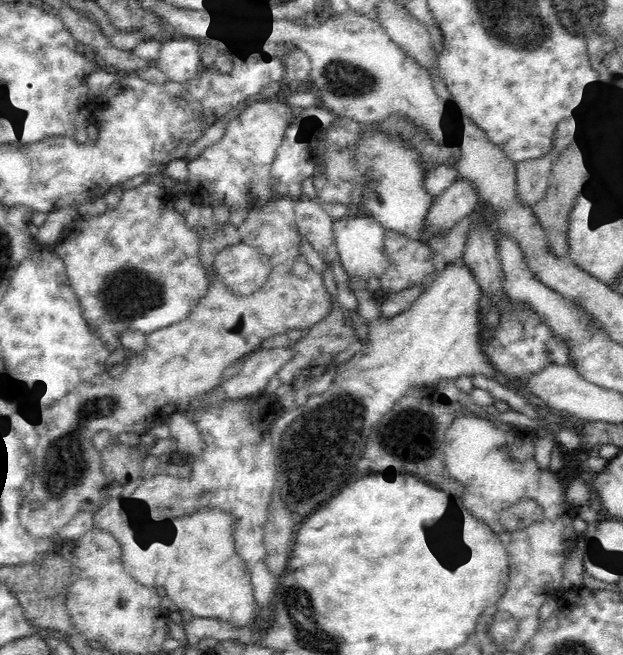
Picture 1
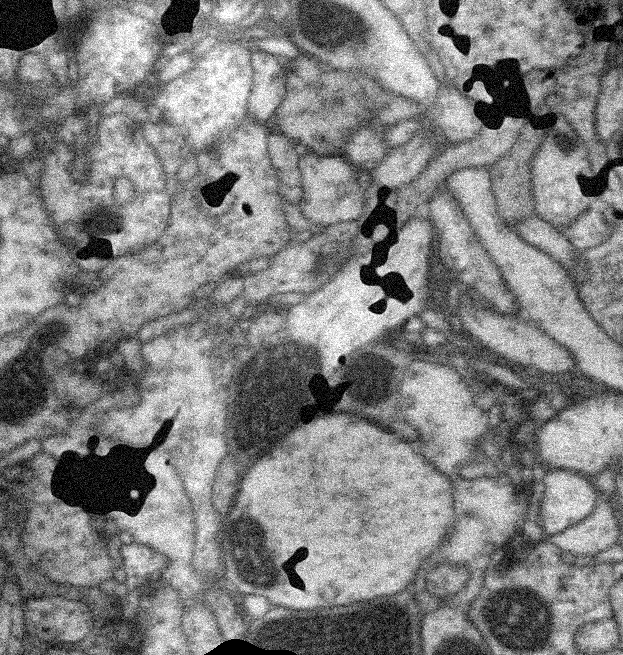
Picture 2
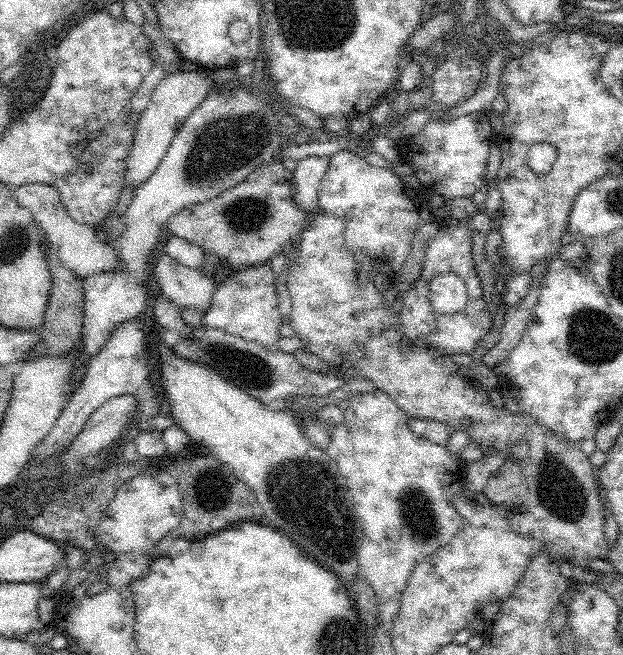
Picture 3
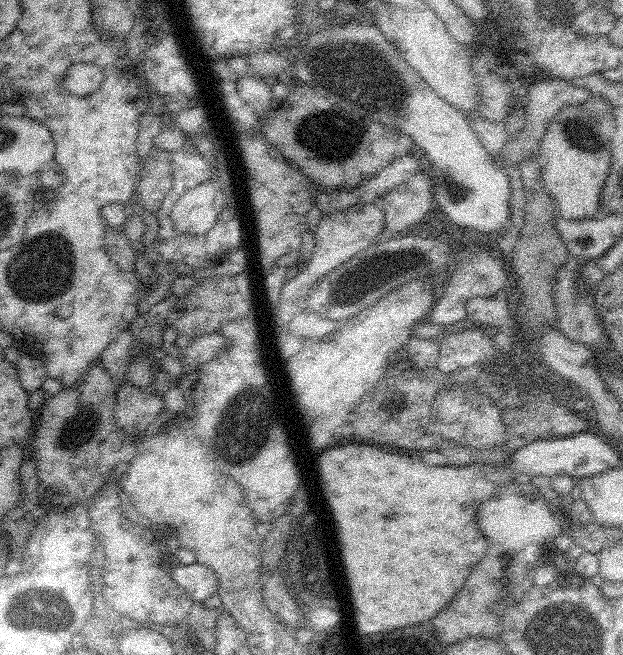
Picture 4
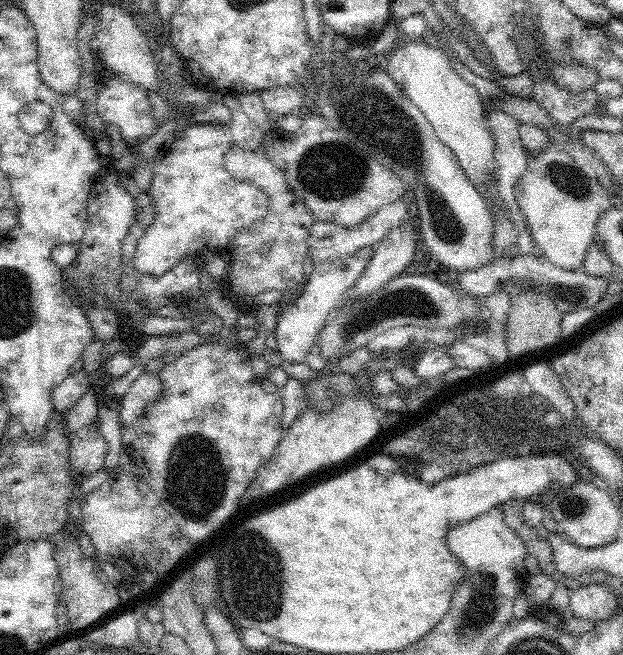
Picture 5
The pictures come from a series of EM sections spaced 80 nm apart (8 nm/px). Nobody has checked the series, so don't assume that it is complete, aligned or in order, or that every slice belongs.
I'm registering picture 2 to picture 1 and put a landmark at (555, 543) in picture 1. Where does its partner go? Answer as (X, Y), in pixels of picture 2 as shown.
(505, 491)

